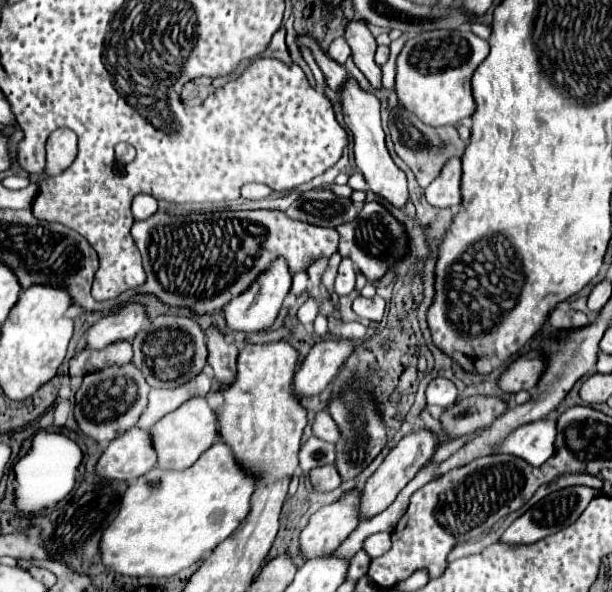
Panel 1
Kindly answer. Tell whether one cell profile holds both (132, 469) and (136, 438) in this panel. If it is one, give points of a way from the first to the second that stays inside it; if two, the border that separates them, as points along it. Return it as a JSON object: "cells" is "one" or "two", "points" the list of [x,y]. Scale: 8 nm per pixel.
{"cells":"one","points":[[139,455]]}

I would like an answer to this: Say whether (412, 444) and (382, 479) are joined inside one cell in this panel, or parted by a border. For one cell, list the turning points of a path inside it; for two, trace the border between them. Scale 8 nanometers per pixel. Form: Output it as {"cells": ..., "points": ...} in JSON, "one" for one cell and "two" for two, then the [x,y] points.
{"cells":"one","points":[[395,459]]}

